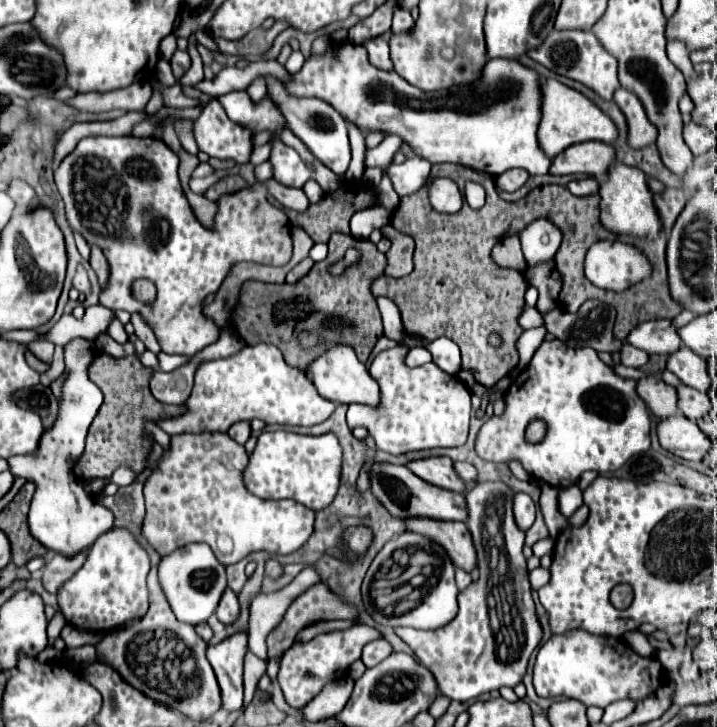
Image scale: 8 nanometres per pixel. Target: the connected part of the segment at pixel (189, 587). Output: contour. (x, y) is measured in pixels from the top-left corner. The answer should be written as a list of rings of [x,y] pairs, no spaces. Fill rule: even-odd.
[[[188,544],[172,554],[164,556],[158,564],[158,582],[162,584],[162,590],[172,606],[172,612],[180,622],[186,624],[200,624],[206,622],[208,616],[216,612],[216,606],[220,602],[220,596],[226,588],[226,570],[224,566],[216,560],[208,544]]]

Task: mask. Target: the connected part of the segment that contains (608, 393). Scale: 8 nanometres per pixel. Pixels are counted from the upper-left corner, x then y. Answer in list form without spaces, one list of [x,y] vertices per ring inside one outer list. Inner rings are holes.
[[[546,340],[536,350],[530,364],[514,378],[514,382],[504,392],[504,412],[502,416],[492,416],[482,424],[476,436],[475,450],[486,461],[510,464],[518,460],[524,470],[540,482],[554,488],[568,488],[578,482],[580,474],[594,470],[598,474],[614,472],[624,466],[624,462],[650,448],[650,418],[646,404],[636,394],[636,382],[620,378],[610,366],[606,366],[592,348],[570,348],[562,340]],[[532,420],[546,422],[546,436],[542,442],[526,442],[526,426]]]

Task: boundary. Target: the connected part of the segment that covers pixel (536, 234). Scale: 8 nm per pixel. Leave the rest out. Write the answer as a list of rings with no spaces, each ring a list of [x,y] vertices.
[[[538,218],[530,222],[518,236],[528,266],[534,266],[538,262],[550,260],[556,254],[562,240],[562,230],[554,228],[550,220]]]

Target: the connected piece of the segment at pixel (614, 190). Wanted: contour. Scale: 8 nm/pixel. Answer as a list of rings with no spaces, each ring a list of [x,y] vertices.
[[[622,162],[612,164],[610,172],[606,172],[606,178],[600,182],[598,196],[600,196],[600,218],[608,230],[620,232],[620,234],[650,236],[662,228],[642,170]]]

